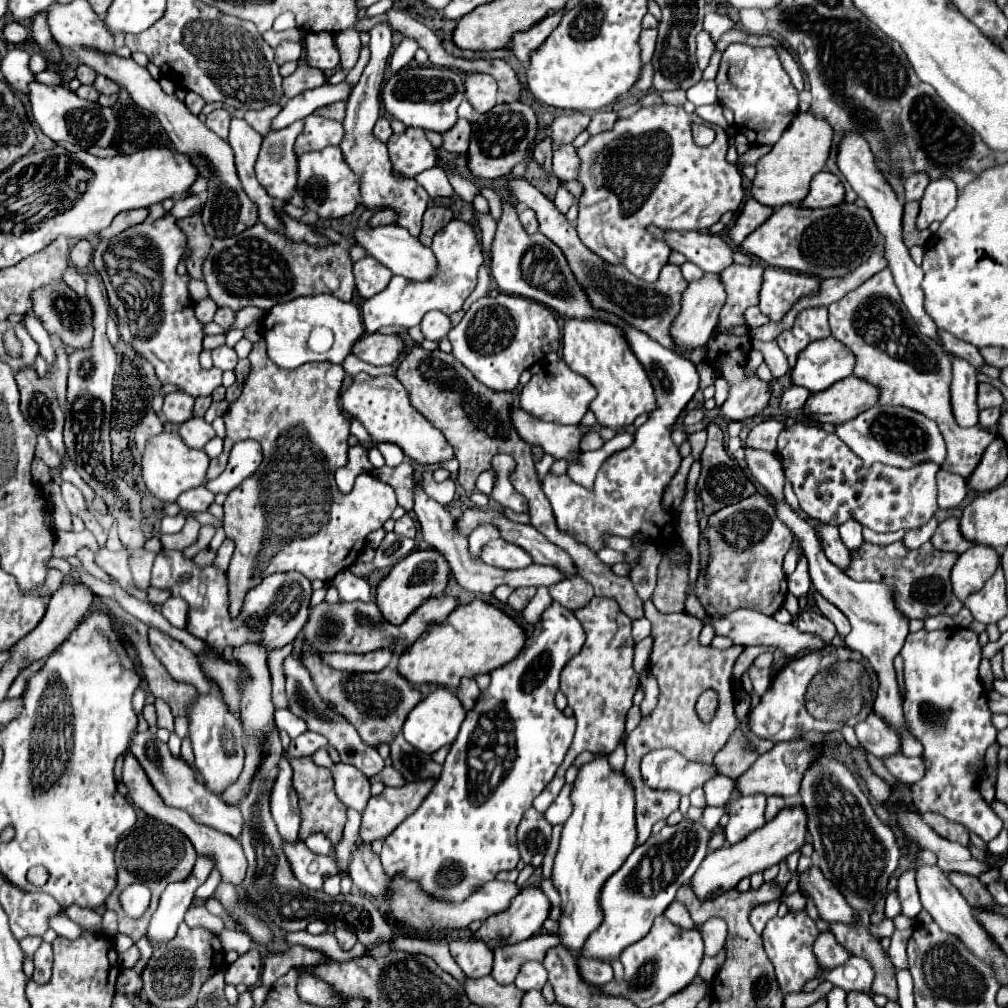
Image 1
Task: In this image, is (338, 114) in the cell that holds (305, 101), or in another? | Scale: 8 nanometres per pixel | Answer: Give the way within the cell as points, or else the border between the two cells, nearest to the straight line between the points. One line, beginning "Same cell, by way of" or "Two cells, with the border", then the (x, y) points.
Two cells, with the border (314, 113), (314, 110), (320, 109), (322, 108), (322, 106), (328, 106), (328, 104), (333, 104), (334, 102), (346, 101)

